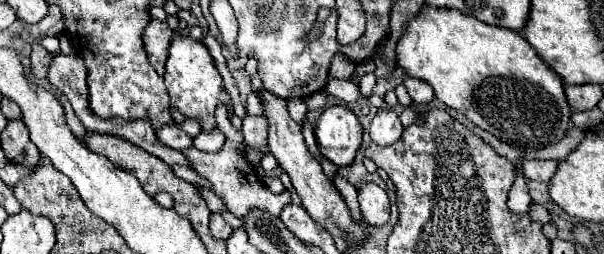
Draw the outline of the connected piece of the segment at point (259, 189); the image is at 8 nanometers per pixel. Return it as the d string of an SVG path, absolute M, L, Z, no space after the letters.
M219 104L217 106L215 118L218 128L226 135L226 142L224 142L224 146L222 146L220 152L200 152L200 150L196 150L194 146L188 148L188 150L184 150L182 154L188 158L190 168L212 184L212 192L224 200L226 208L228 208L234 216L242 218L244 212L248 212L248 208L260 208L260 210L270 212L272 216L280 216L280 208L290 202L290 192L284 190L282 194L274 194L274 192L270 192L270 190L266 188L266 184L256 176L254 166L252 166L252 164L248 162L248 158L242 154L242 146L246 146L246 142L244 142L242 132L232 128L226 104Z

